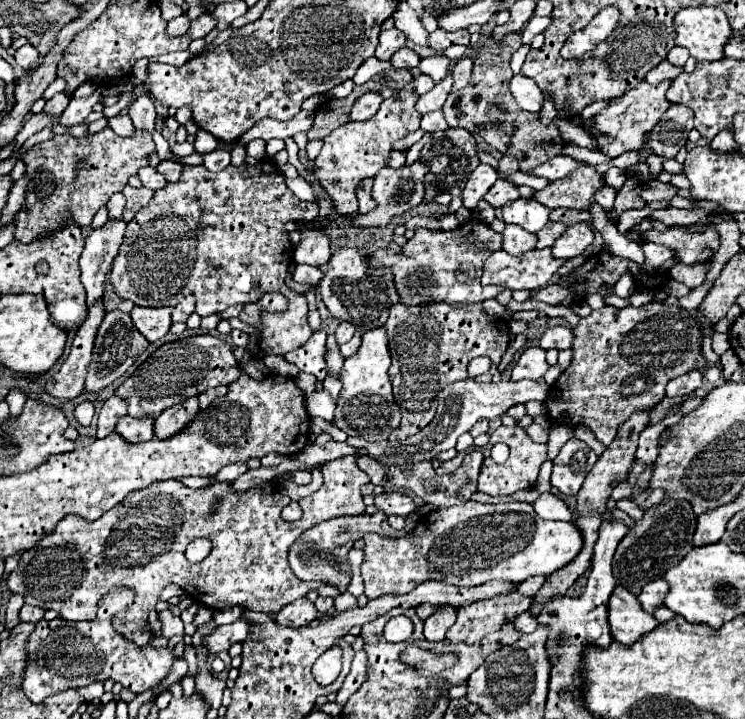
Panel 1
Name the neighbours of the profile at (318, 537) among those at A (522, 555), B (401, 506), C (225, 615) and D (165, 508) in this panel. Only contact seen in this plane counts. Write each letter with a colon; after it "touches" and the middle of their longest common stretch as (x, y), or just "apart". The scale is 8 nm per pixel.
A: touches (390, 535)
B: touches (383, 512)
C: apart
D: touches (300, 536)

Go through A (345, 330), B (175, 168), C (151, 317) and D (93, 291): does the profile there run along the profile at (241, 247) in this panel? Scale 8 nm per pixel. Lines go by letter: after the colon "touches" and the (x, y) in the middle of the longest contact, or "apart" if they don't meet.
A: apart
B: touches (179, 177)
C: touches (154, 307)
D: touches (119, 249)

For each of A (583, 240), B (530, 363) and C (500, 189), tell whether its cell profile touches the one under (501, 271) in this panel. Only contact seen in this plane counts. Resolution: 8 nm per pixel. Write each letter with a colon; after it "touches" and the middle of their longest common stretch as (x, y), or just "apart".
A: touches (555, 257)
B: apart
C: apart

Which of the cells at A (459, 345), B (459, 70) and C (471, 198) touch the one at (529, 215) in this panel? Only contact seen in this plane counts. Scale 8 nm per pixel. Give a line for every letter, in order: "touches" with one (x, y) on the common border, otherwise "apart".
A: apart
B: apart
C: apart

